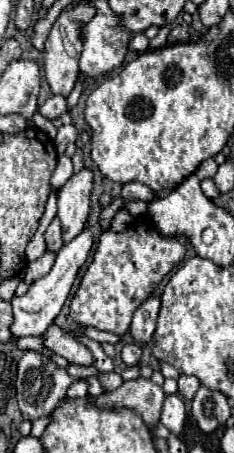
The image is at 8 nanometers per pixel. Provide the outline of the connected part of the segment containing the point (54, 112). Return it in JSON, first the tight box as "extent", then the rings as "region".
{"extent":[42,95,68,119],"region":[[[52,95],[44,105],[42,105],[42,115],[46,119],[56,119],[60,115],[64,115],[68,111],[68,103],[66,103],[66,97],[62,95]]]}

